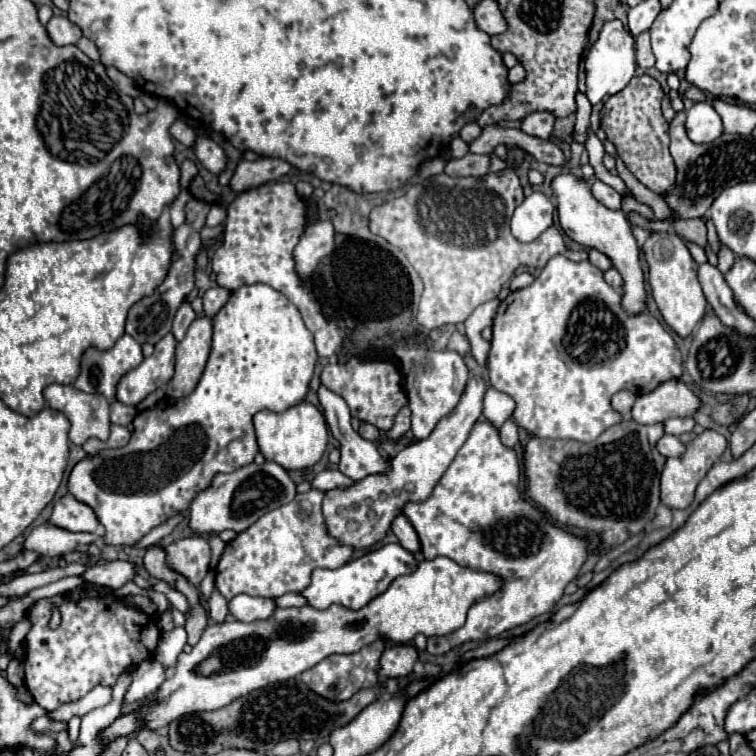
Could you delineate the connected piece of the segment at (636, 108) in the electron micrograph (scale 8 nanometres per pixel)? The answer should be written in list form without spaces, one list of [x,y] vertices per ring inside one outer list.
[[[633,77],[625,89],[611,95],[601,109],[601,129],[617,147],[625,167],[651,191],[663,195],[673,187],[675,165],[669,155],[669,123],[661,115],[661,99],[665,97],[661,85],[649,77]]]

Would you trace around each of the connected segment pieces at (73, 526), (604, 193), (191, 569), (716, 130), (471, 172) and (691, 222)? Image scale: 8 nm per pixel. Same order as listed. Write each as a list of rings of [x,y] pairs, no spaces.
[[[67,493],[55,503],[49,523],[69,531],[89,531],[89,533],[97,531],[99,527],[99,519],[95,511],[89,505],[77,501],[71,493]]]
[[[599,179],[593,181],[591,193],[593,193],[593,197],[595,197],[599,203],[603,203],[603,205],[609,207],[609,209],[619,209],[619,205],[621,205],[621,195],[619,195],[613,187],[605,185],[605,183],[599,181]]]
[[[187,537],[181,539],[167,549],[169,567],[177,569],[177,573],[185,575],[195,587],[203,581],[203,577],[209,571],[211,561],[211,547],[205,537]]]
[[[695,103],[687,111],[687,135],[693,143],[711,143],[723,133],[723,123],[717,111],[707,103]]]
[[[467,153],[463,159],[447,161],[445,173],[449,177],[485,177],[491,167],[489,155],[473,155]]]
[[[675,219],[671,223],[673,231],[687,239],[697,243],[699,247],[707,247],[707,227],[705,227],[705,219]]]

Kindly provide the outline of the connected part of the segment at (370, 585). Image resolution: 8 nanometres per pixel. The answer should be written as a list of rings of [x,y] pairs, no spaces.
[[[389,543],[377,551],[365,553],[363,557],[345,563],[339,569],[315,569],[311,585],[303,591],[303,595],[315,609],[327,609],[331,605],[341,605],[345,609],[361,609],[361,605],[367,605],[373,597],[383,593],[393,579],[409,575],[415,569],[417,563],[413,559],[413,553],[403,549],[399,543]]]

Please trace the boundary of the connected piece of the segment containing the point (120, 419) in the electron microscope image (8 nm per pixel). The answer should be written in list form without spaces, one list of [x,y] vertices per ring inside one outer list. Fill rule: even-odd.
[[[119,401],[111,403],[111,423],[115,423],[115,425],[129,425],[135,419],[135,415],[137,415],[135,407],[123,405]]]

